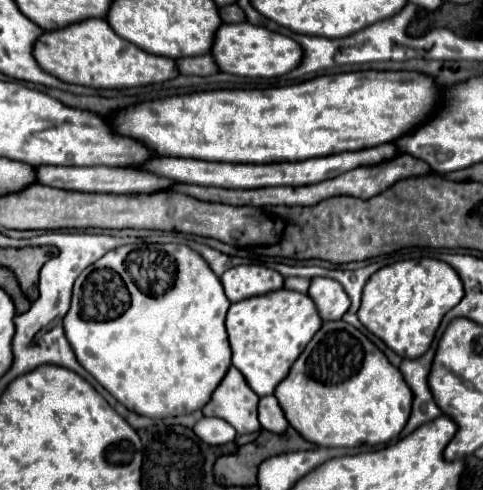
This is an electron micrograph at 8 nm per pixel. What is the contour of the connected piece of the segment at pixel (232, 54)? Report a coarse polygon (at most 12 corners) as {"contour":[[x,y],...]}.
{"contour":[[251,22],[223,24],[213,58],[221,72],[275,78],[303,48]]}

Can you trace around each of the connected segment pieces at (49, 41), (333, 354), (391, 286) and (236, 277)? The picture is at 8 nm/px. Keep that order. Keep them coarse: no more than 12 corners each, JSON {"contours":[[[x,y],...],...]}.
{"contours":[[[103,18],[45,32],[39,66],[89,88],[137,88],[179,76]],[[325,322],[275,396],[317,446],[385,444],[413,394],[355,326]],[[437,258],[367,280],[357,316],[403,358],[431,346],[463,282]],[[259,264],[221,276],[227,298],[239,302],[283,288],[277,270]]]}

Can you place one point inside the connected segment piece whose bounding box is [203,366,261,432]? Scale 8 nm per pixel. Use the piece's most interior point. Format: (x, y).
(234, 401)

